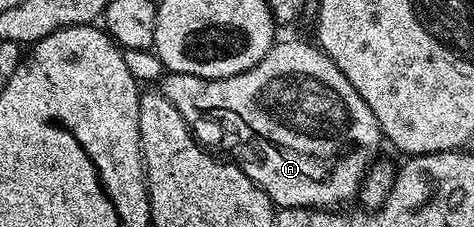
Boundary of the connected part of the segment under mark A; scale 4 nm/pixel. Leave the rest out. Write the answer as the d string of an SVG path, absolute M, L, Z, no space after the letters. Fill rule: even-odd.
M277 41L258 65L234 77L207 79L197 75L168 73L162 80L162 90L166 101L170 101L170 105L174 105L174 109L178 109L189 124L196 125L199 119L217 119L230 134L236 135L248 158L242 163L244 172L280 209L332 209L344 205L340 203L347 199L355 200L369 166L381 154L382 132L370 105L358 97L354 85L346 81L342 69L338 69L326 52L312 41Z

